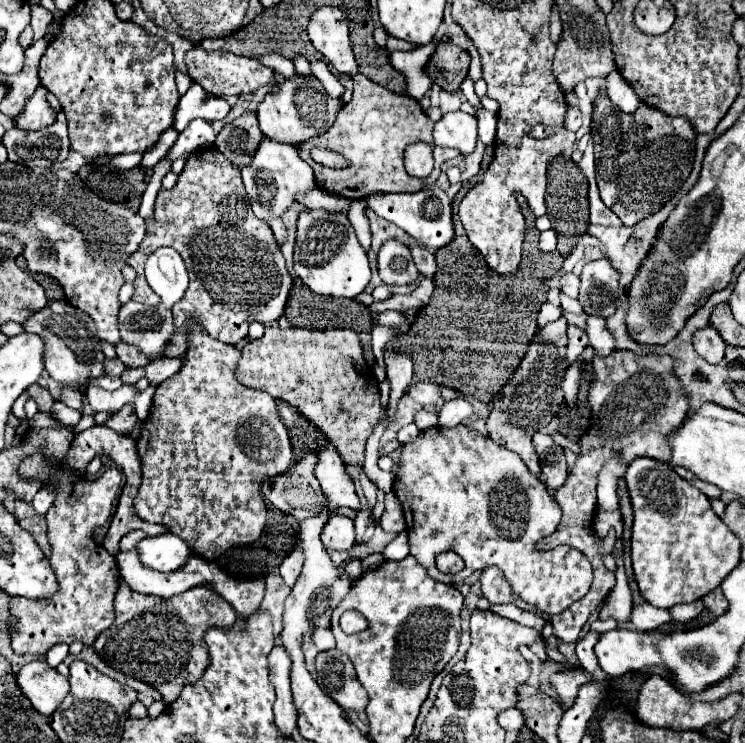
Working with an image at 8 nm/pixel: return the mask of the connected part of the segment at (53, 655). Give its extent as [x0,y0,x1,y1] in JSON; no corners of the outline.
[46,644,68,668]

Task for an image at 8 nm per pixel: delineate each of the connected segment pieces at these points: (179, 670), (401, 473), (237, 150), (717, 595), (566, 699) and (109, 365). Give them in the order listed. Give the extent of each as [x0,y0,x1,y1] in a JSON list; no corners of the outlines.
[[94,580,236,704],[392,424,592,616],[216,112,262,170],[704,586,728,616],[550,670,592,710],[104,360,126,376]]

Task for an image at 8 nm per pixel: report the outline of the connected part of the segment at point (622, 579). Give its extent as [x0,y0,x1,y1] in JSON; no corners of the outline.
[600,556,632,624]

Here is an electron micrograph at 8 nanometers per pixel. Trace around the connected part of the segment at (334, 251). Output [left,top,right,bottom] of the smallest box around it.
[294,210,370,298]

